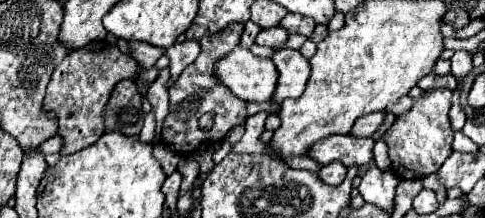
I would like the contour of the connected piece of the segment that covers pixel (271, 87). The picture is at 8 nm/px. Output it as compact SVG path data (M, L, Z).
M235 47L215 63L213 75L233 95L251 103L269 101L277 87L277 69L271 59L255 57L249 49Z

